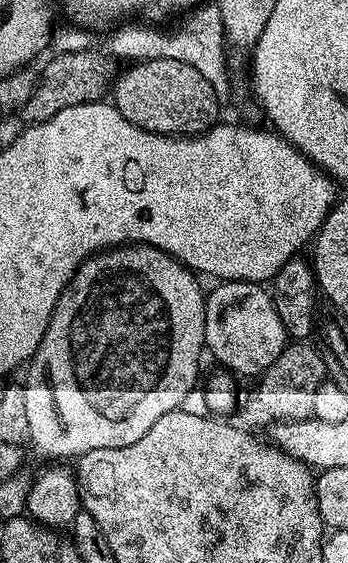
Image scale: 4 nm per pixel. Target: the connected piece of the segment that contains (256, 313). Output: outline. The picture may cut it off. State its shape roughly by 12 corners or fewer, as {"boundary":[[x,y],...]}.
{"boundary":[[224,280],[206,293],[205,348],[240,377],[267,370],[275,298]]}

